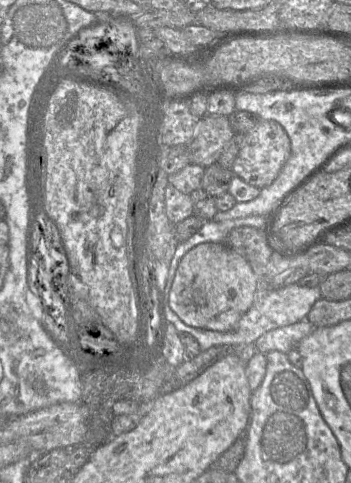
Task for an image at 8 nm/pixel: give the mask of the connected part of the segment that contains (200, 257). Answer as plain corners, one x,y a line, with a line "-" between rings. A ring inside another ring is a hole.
205,242
196,245
192,249
190,249
179,261
178,267
175,272
175,276
171,285
171,289
169,291
168,303
173,312
183,321
186,325
192,326
195,328
202,328
207,330
214,330
219,332
234,332
237,330
237,323
241,319
241,317
249,310
253,303
254,294
257,290
257,278
247,262
247,260
233,251
226,245
222,243
213,243
213,242

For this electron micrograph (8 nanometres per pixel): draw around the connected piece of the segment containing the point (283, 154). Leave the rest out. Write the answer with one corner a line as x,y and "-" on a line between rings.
260,120
252,130
245,134
243,145
232,164
231,170
235,176
247,184
261,189
275,180
290,153
290,139
283,127
273,120

